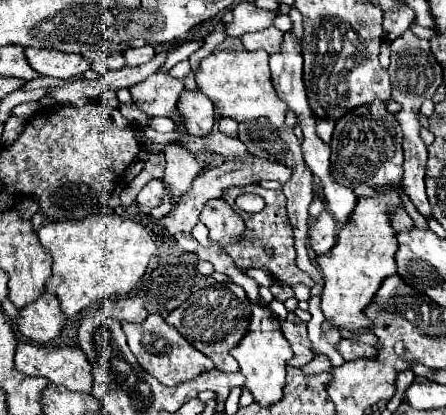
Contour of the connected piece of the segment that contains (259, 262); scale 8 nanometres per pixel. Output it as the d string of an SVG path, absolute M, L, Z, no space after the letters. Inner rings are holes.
M263 191L263 199L265 199L265 209L255 215L245 213L235 207L239 217L245 221L245 231L243 231L241 239L237 239L235 243L223 245L223 251L235 261L237 269L243 273L247 273L249 269L263 269L263 271L271 273L271 277L279 283L285 283L291 287L297 283L303 283L307 287L313 287L313 279L309 275L305 275L305 271L301 271L295 263L295 247L293 247L295 237L293 237L293 229L287 219L287 213L285 213L283 191ZM265 245L269 245L273 249L271 255L265 251Z

